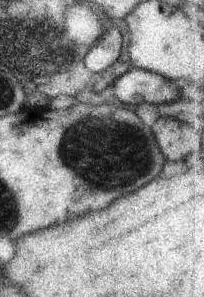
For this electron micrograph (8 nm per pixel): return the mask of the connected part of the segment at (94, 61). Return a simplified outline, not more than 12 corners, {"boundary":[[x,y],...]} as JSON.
{"boundary":[[108,27],[89,47],[84,64],[95,73],[119,59],[124,41]]}

